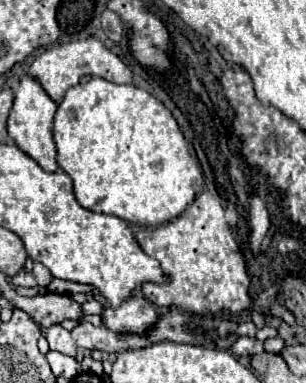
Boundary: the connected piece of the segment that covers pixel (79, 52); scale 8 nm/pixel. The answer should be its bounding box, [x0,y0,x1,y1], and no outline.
[29,37,133,104]

